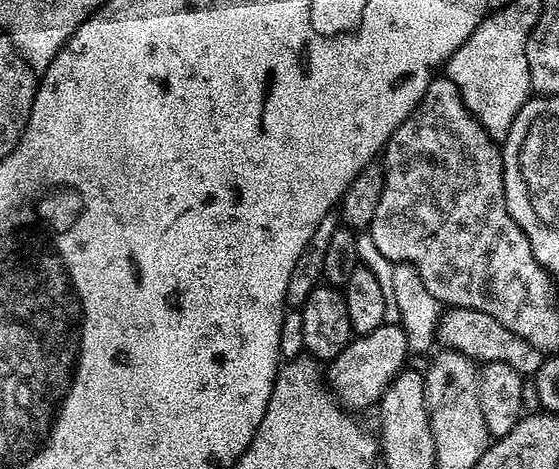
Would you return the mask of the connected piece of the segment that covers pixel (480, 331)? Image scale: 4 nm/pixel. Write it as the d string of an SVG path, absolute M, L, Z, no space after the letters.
M448 307L437 320L435 338L444 349L459 352L478 364L486 362L511 364L511 368L515 368L515 372L519 372L522 376L536 375L543 361L543 352L535 348L535 344L523 340L523 336L515 336L511 328L503 328L503 324L495 320L495 316L487 316L487 312L479 312L475 308Z

